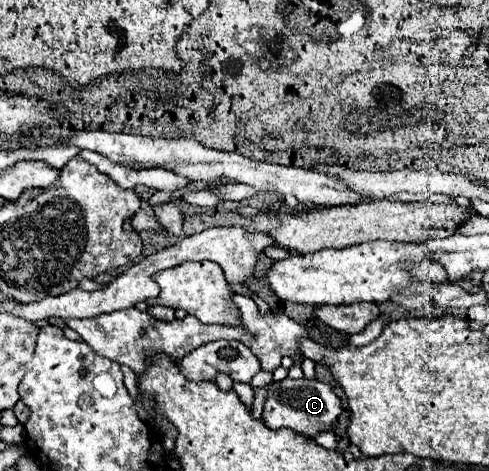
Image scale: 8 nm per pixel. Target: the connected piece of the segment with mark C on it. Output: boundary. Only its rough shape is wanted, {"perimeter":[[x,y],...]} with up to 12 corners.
{"perimeter":[[320,380],[270,384],[262,418],[302,436],[330,430],[340,398]]}

